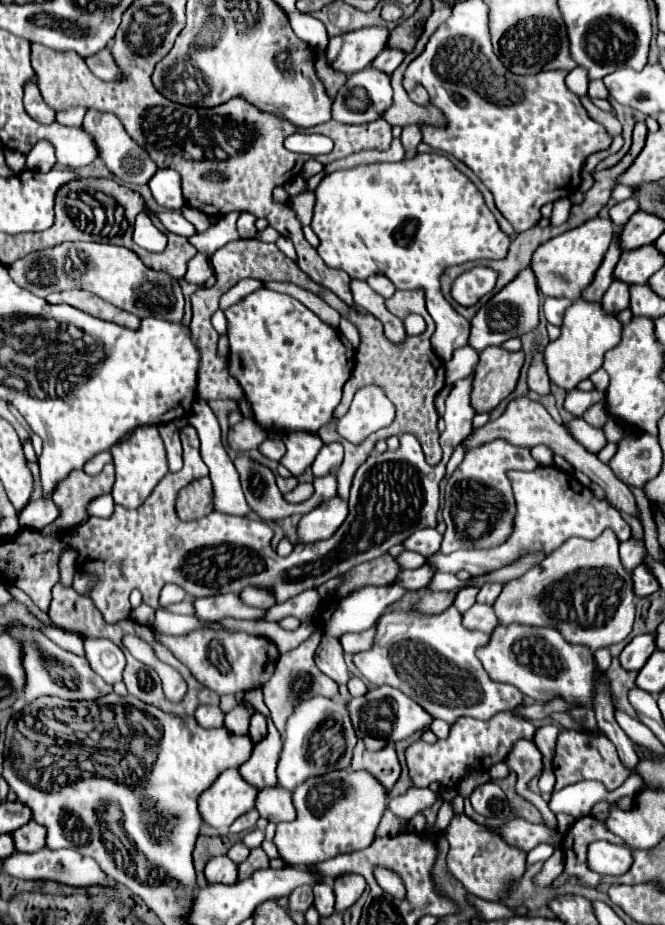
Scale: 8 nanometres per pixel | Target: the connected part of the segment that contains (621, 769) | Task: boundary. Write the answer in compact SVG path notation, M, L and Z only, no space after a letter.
M571 728L571 730L561 730L559 738L557 738L557 748L555 748L555 756L553 756L553 772L557 776L557 784L555 790L561 790L569 784L581 782L581 780L597 780L601 782L607 790L615 790L619 788L633 772L627 770L627 766L619 760L617 750L613 746L613 742L605 736L605 734L597 734L591 736L583 730Z

